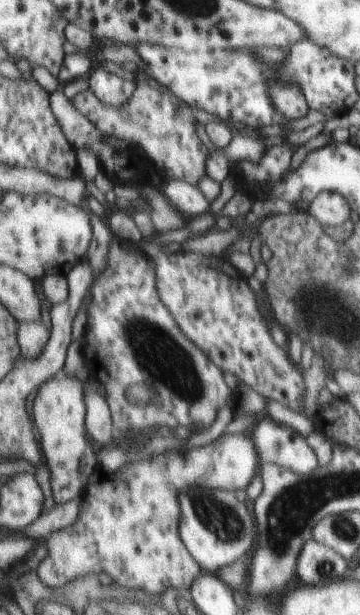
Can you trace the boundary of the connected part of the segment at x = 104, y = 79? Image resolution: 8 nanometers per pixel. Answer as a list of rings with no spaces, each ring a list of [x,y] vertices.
[[[102,68],[89,76],[88,82],[88,89],[92,90],[102,103],[115,108],[124,105],[128,99],[132,99],[137,90],[137,83],[134,79],[127,81],[124,77]]]

